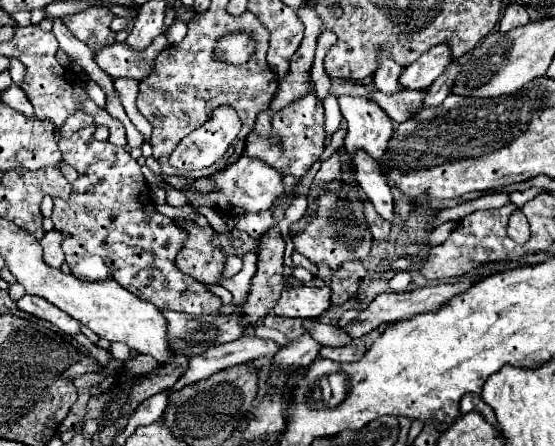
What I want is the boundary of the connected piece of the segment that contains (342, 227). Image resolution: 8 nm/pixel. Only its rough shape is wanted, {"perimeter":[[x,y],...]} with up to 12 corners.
{"perimeter":[[357,182],[323,192],[295,252],[333,272],[373,236]]}

